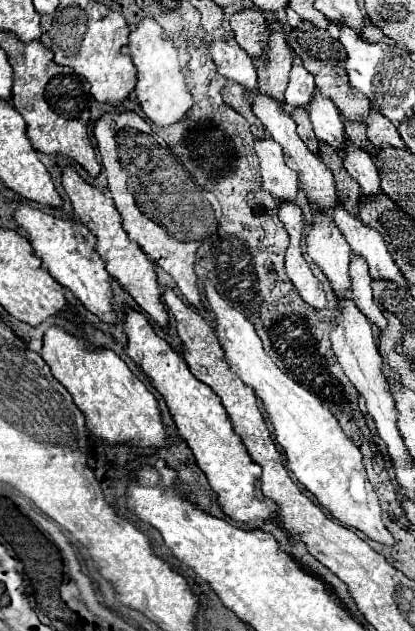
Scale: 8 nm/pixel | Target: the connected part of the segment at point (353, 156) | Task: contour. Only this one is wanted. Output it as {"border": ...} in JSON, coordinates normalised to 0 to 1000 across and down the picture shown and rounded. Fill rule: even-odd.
{"border":[[[836,227],[831,236],[831,268],[836,274],[870,293],[870,303],[884,315],[904,312],[918,303],[918,284],[913,284],[913,271],[894,252],[889,242],[880,242],[875,236],[865,236],[860,230]]]}

